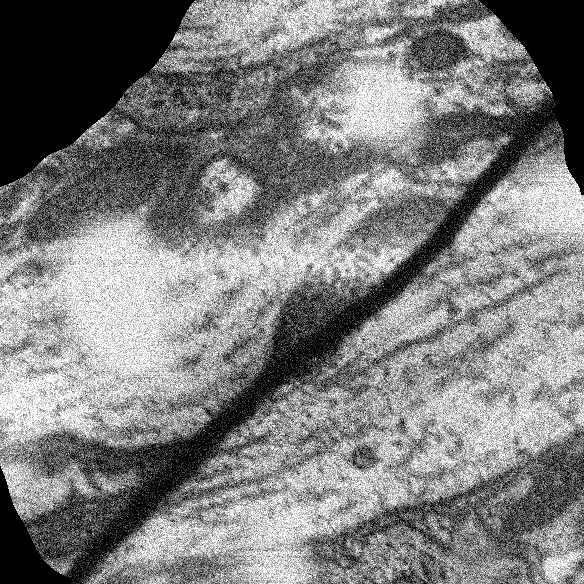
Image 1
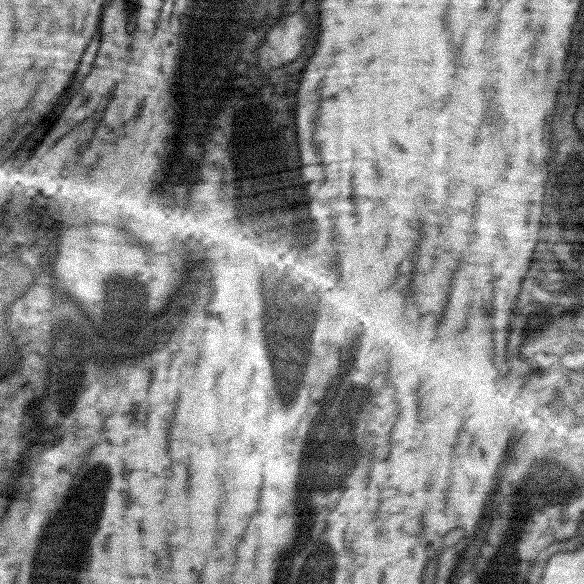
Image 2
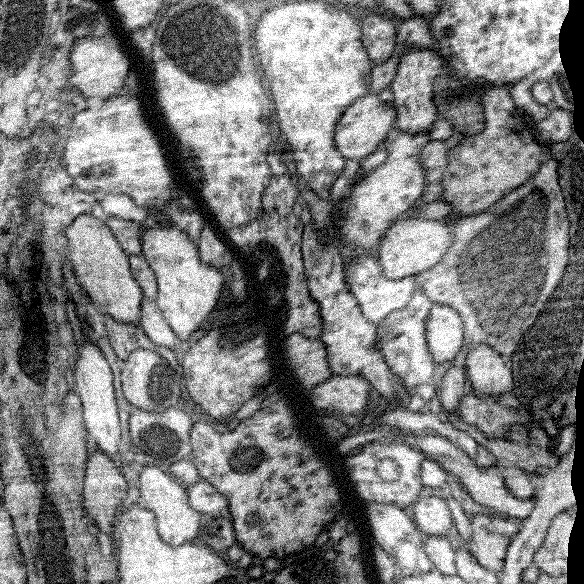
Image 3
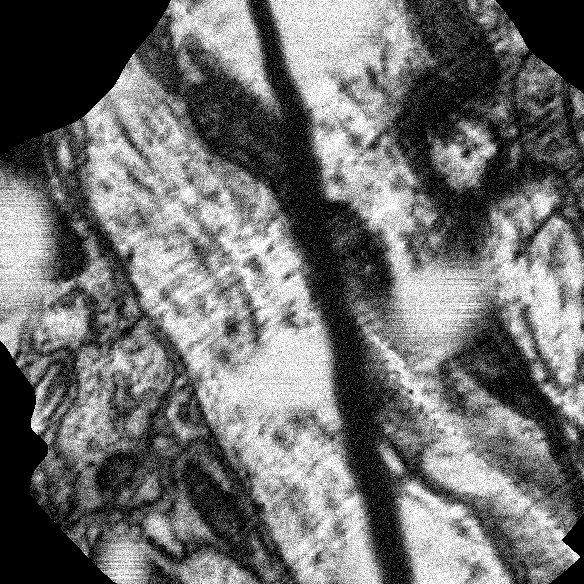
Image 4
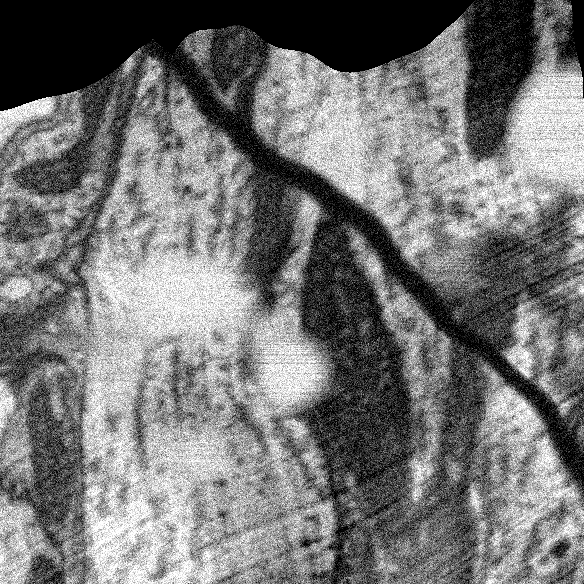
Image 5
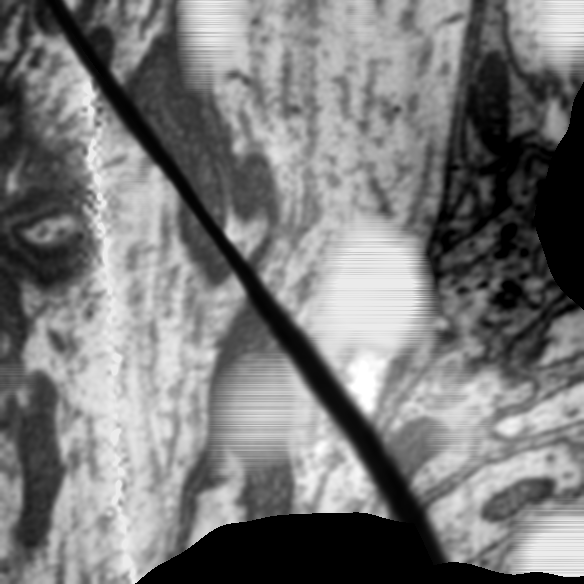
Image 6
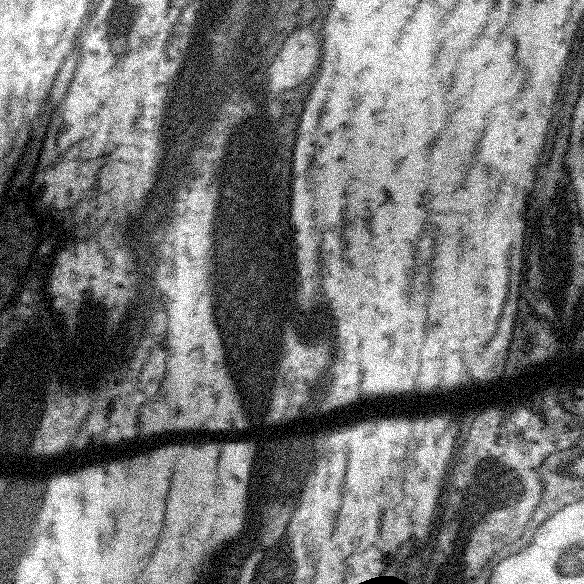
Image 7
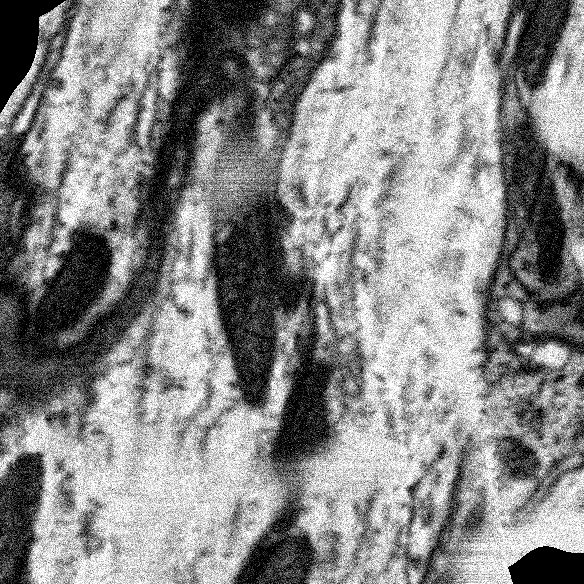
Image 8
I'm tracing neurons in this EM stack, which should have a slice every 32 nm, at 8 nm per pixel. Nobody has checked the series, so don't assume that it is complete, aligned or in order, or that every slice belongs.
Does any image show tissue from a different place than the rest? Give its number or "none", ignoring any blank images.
3

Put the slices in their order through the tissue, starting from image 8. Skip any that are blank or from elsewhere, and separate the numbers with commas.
8, 5, 2, 7, 4, 1, 6

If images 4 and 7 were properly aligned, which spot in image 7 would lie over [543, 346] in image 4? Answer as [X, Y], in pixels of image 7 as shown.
[143, 85]

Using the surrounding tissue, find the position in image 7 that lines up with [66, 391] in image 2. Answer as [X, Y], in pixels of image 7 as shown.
[20, 431]

